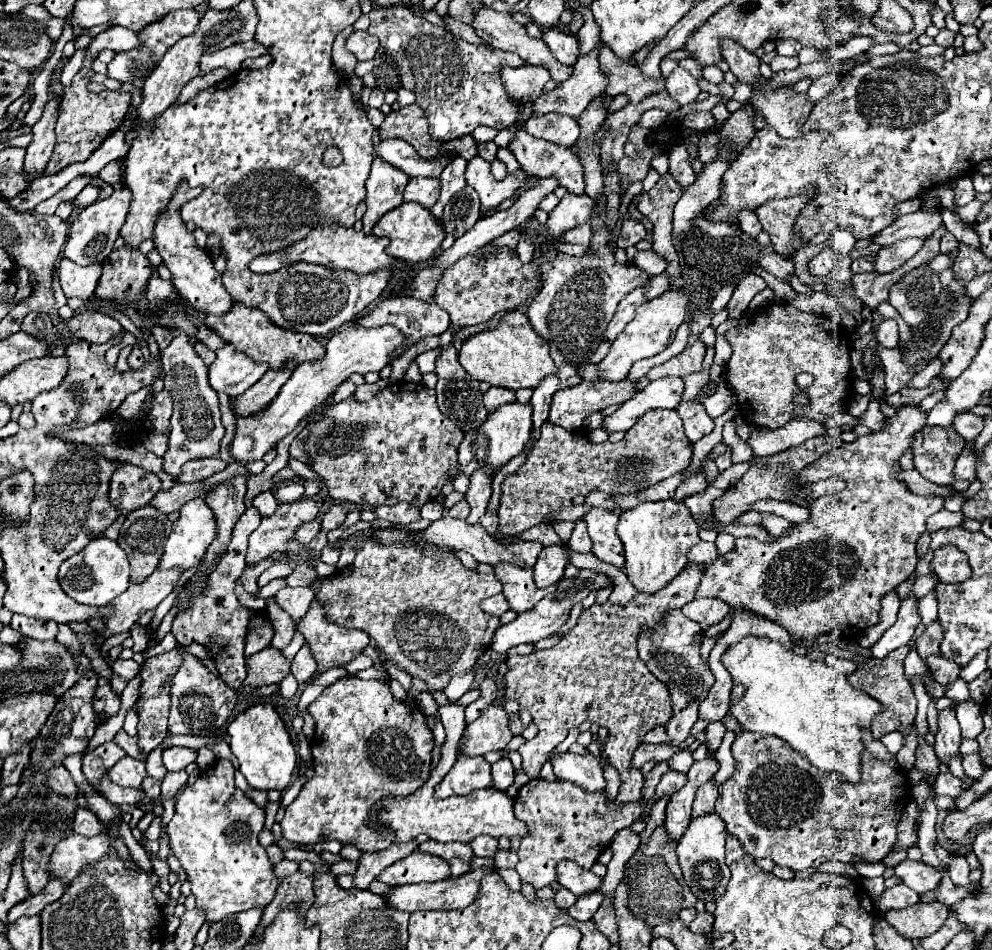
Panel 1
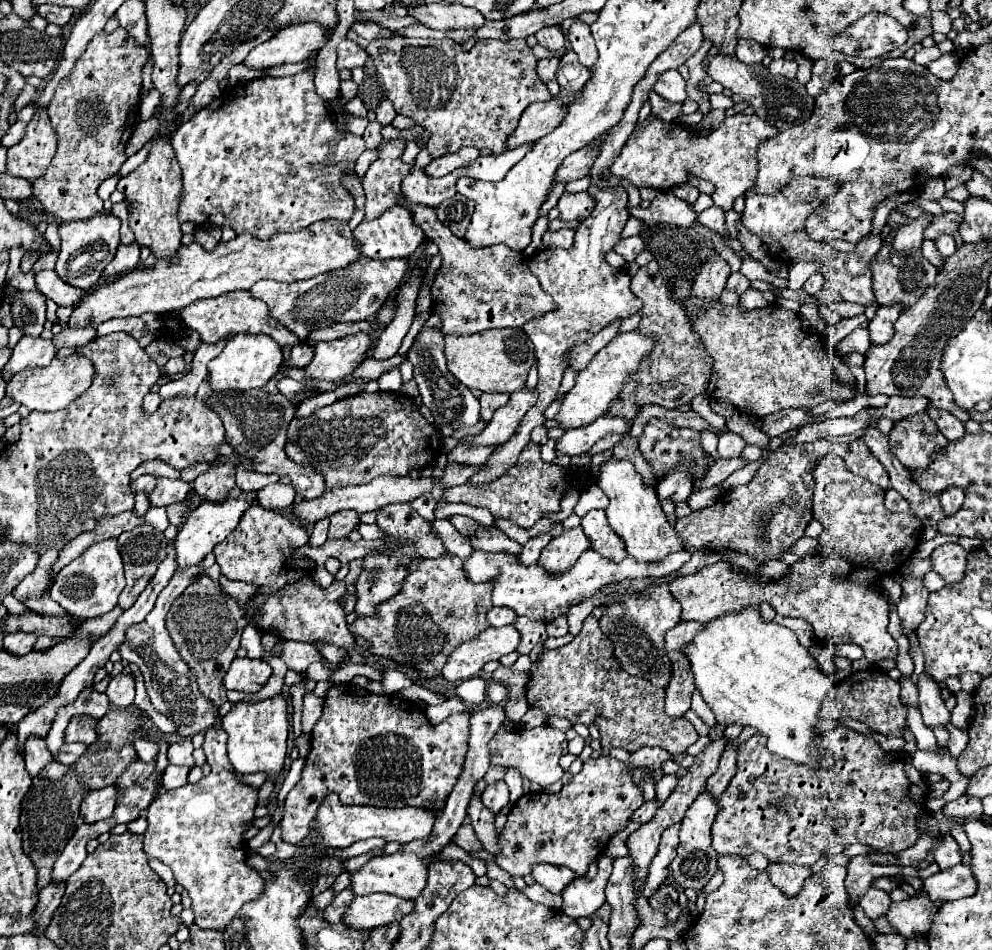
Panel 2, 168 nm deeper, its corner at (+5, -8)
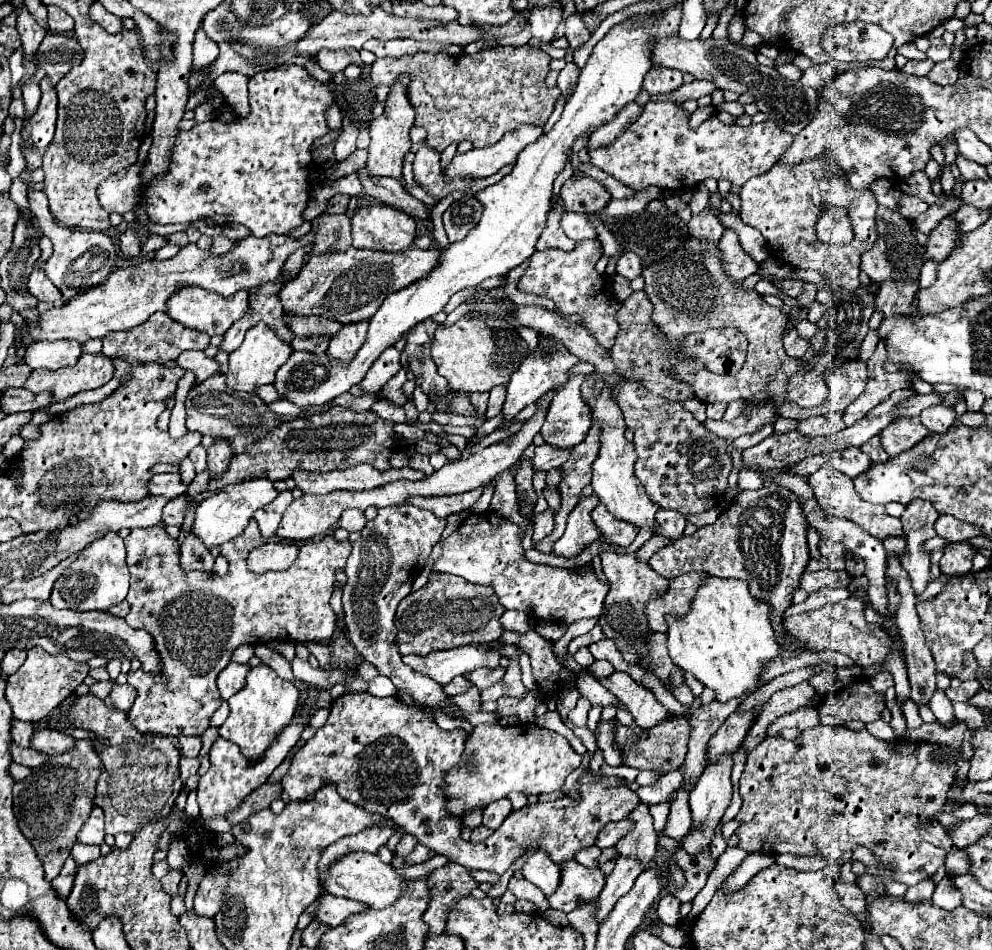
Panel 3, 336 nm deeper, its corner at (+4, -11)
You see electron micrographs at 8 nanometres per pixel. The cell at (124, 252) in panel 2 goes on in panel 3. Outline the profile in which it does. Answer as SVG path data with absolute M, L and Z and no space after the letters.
M126 228L120 234L120 250L126 256L138 256L140 254L140 238L138 238L138 234L132 228Z

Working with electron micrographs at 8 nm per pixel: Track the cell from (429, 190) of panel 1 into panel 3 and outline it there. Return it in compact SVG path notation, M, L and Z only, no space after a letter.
M422 144L420 150L416 152L414 180L428 194L432 194L436 198L444 198L444 196L452 194L454 190L466 190L472 184L472 180L452 180L450 184L446 184L446 180L442 180L442 172L440 172L440 154L438 154L438 150L430 148L428 144Z

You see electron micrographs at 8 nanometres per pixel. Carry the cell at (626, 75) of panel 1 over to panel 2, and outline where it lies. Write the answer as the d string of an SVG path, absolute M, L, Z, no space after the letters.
M575 19L575 23L571 25L567 37L569 37L571 49L577 53L579 61L583 65L587 65L589 69L593 69L593 65L597 63L597 47L595 47L595 41L591 37L589 25L585 25L579 19Z

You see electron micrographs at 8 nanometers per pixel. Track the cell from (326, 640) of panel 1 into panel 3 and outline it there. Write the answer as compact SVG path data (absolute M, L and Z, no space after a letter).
M254 520L248 528L222 544L222 556L228 558L230 570L226 576L216 576L214 572L184 572L180 568L180 544L170 538L162 526L132 530L126 538L126 564L130 568L130 592L126 596L130 612L124 618L130 628L146 630L154 638L154 648L160 656L160 672L150 674L140 670L128 672L128 684L138 690L138 698L128 712L130 722L144 734L164 734L164 736L200 736L210 722L210 716L220 708L222 698L218 696L216 678L222 668L228 666L232 652L240 644L266 644L270 640L328 640L336 630L336 612L330 608L330 596L336 582L336 572L344 570L350 556L352 544L336 542L334 536L324 536L322 542L308 542L302 546L298 560L292 568L284 572L266 572L254 576L246 568L246 556L252 548L262 546L262 534Z

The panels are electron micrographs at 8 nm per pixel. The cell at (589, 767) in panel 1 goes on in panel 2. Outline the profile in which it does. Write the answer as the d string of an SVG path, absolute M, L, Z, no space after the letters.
M541 725L535 729L523 729L523 727L515 727L511 731L505 731L505 727L501 727L495 737L489 743L491 749L491 765L505 765L505 767L517 767L521 771L523 777L539 783L541 787L553 785L555 781L559 781L563 777L563 767L559 765L561 759L561 747L559 743L565 741L565 733L557 731L549 725Z

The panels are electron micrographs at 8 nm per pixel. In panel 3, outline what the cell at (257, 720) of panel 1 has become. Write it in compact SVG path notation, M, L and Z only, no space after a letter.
M258 664L248 672L246 686L238 694L228 698L230 714L226 722L220 726L220 736L238 744L244 756L250 756L252 760L260 758L266 752L266 748L276 740L276 734L294 716L298 700L300 692L292 682L278 678L276 672L266 664Z

